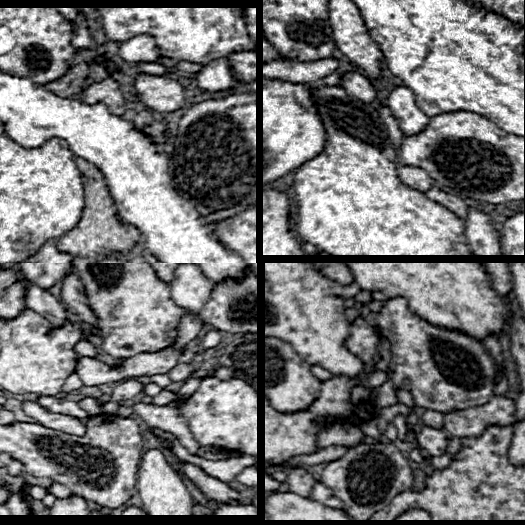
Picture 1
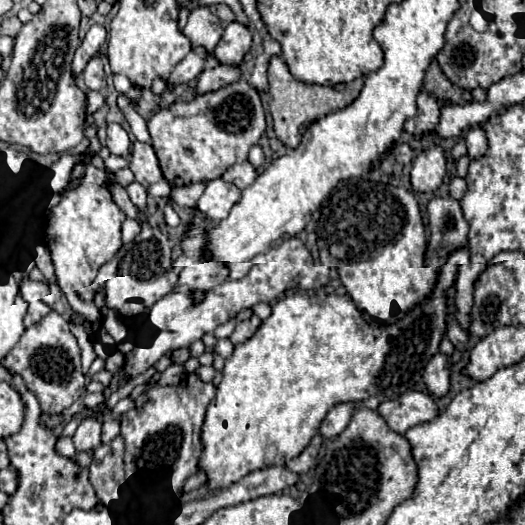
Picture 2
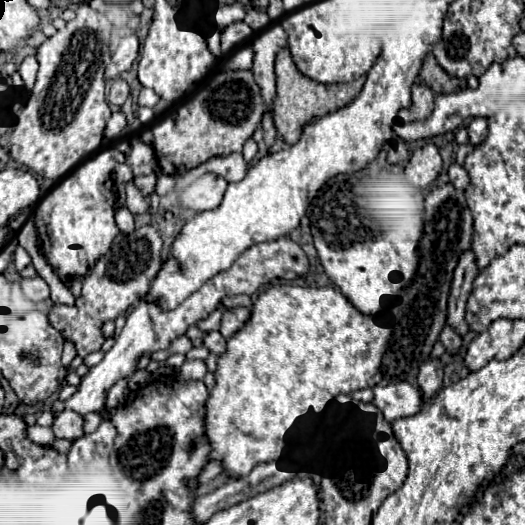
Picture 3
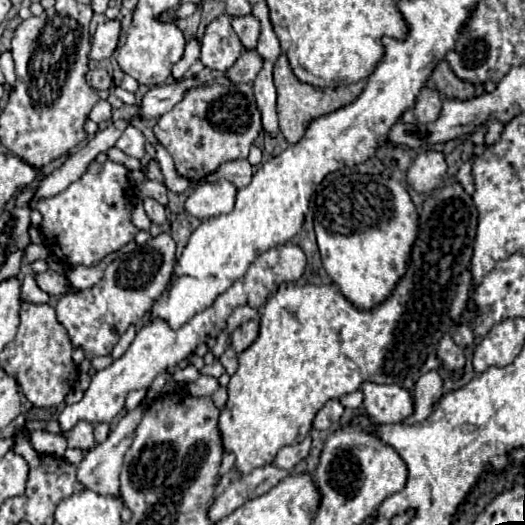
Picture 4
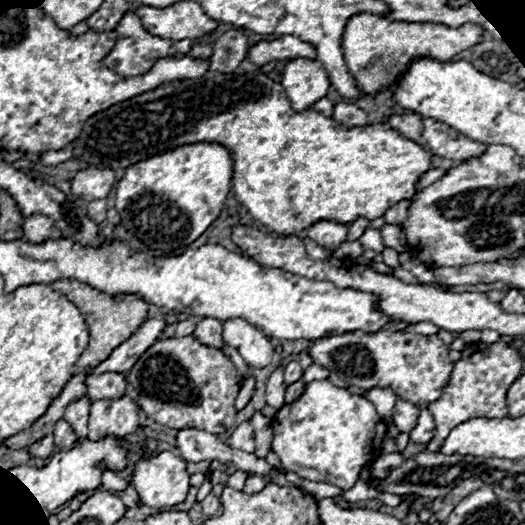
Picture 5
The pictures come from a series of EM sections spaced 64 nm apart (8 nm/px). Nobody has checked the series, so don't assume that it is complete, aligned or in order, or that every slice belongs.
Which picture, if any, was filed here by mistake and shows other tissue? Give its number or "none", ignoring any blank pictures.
none

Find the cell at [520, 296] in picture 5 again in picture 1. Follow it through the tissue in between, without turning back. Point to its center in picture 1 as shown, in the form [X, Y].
[435, 440]

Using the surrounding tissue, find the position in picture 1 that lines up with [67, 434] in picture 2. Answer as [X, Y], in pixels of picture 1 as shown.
[433, 464]

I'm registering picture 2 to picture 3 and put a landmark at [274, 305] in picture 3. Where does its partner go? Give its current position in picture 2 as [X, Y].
[287, 313]

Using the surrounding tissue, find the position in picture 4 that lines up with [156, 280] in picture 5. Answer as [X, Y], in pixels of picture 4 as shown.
[302, 164]

